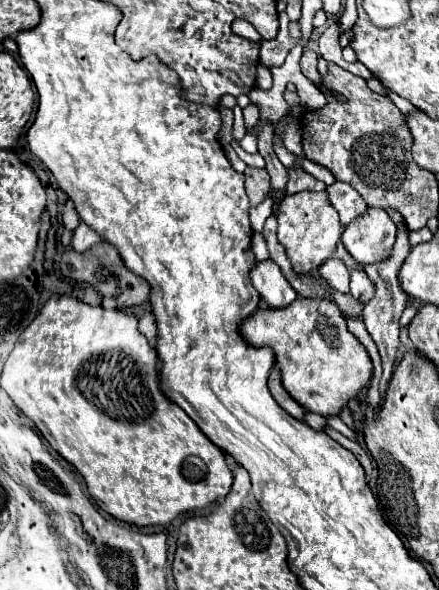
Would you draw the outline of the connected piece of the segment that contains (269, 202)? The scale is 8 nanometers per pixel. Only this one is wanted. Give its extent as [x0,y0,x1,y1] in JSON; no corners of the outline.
[251,195,273,231]

